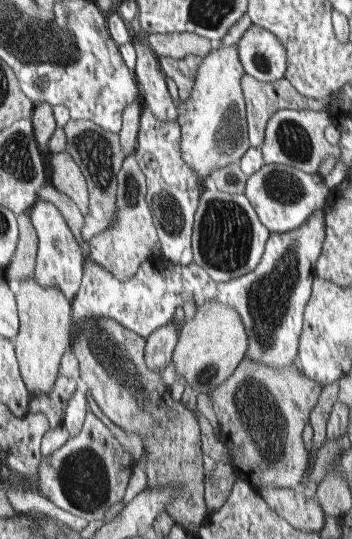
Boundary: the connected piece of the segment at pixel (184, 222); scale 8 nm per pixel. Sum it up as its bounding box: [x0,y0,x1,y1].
[134,105,204,266]

